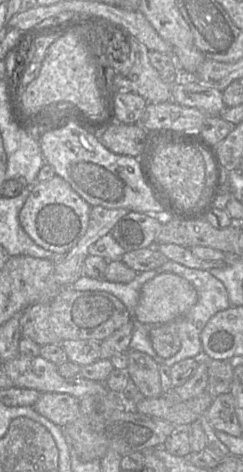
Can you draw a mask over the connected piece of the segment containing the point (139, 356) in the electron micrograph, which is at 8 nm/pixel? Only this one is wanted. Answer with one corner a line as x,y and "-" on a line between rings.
128,350
129,365
127,371
130,378
145,398
156,398
162,395
160,365
148,354

